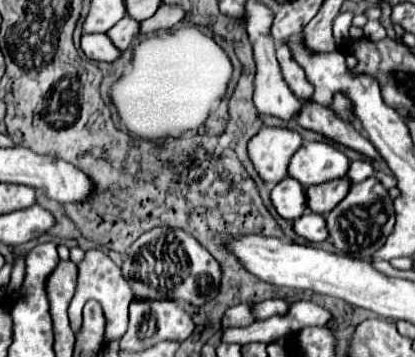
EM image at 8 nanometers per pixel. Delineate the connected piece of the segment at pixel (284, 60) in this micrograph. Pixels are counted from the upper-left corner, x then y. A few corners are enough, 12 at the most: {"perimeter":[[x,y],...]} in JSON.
{"perimeter":[[280,43],[278,63],[286,83],[300,101],[310,99],[304,69],[292,59],[290,47]]}

